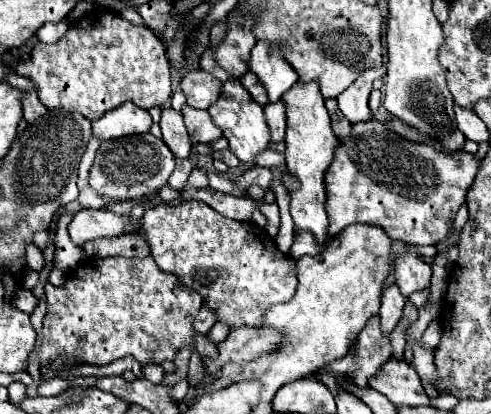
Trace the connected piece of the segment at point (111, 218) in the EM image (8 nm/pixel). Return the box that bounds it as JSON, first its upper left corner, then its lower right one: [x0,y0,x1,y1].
[69,209,139,245]

